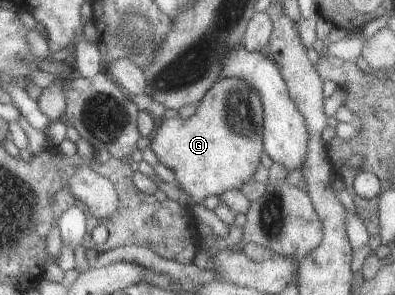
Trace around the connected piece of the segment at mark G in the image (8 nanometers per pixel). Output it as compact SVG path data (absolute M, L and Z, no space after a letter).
M220 78L206 91L205 95L202 95L202 98L195 105L194 113L188 119L180 119L178 116L170 117L170 119L161 117L157 121L156 129L154 129L153 134L150 136L149 146L158 162L174 174L174 185L186 195L186 198L192 204L201 204L208 196L216 196L218 198L224 191L232 189L239 190L243 184L252 178L256 167L260 163L262 153L261 136L261 108L256 93L244 81L238 80L237 78Z

